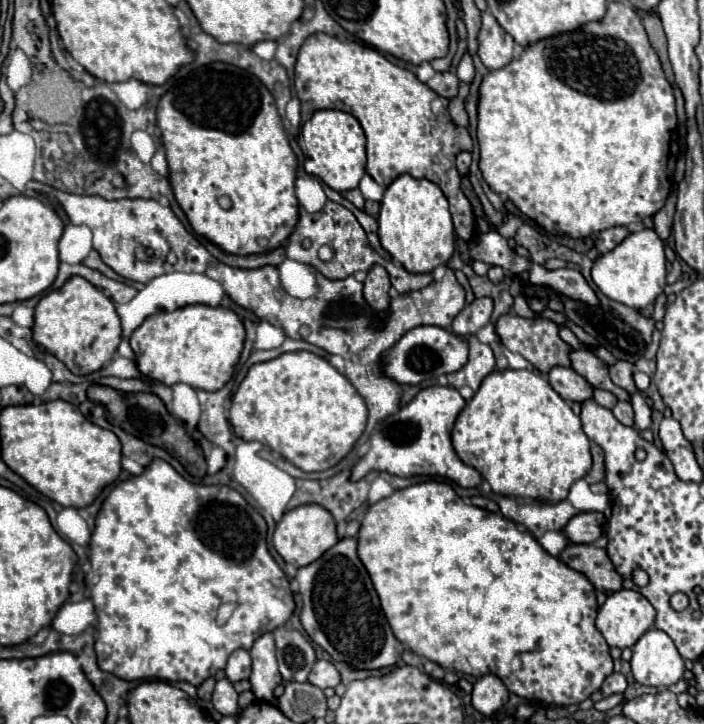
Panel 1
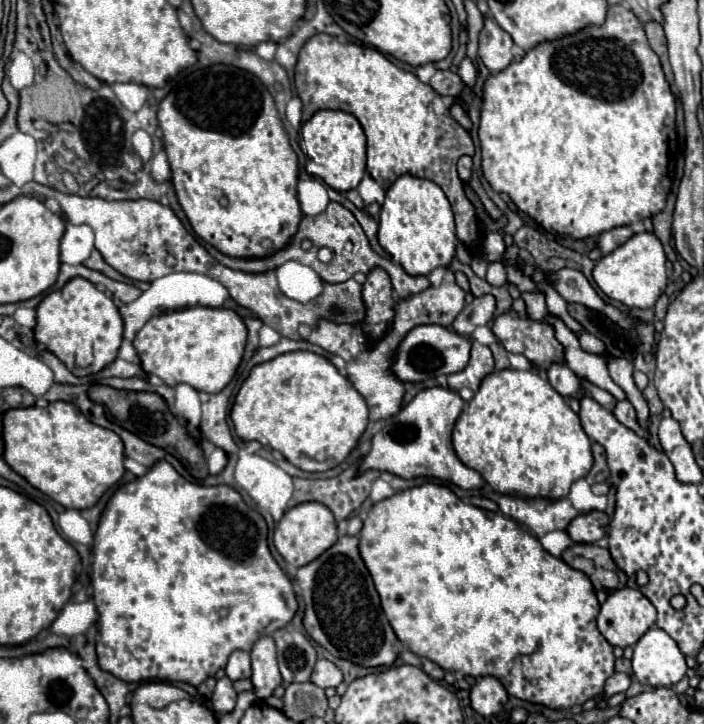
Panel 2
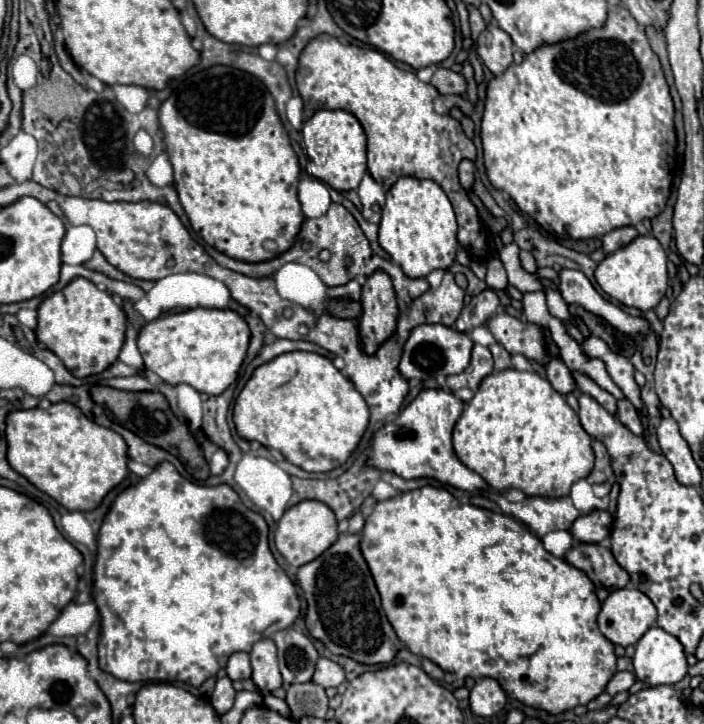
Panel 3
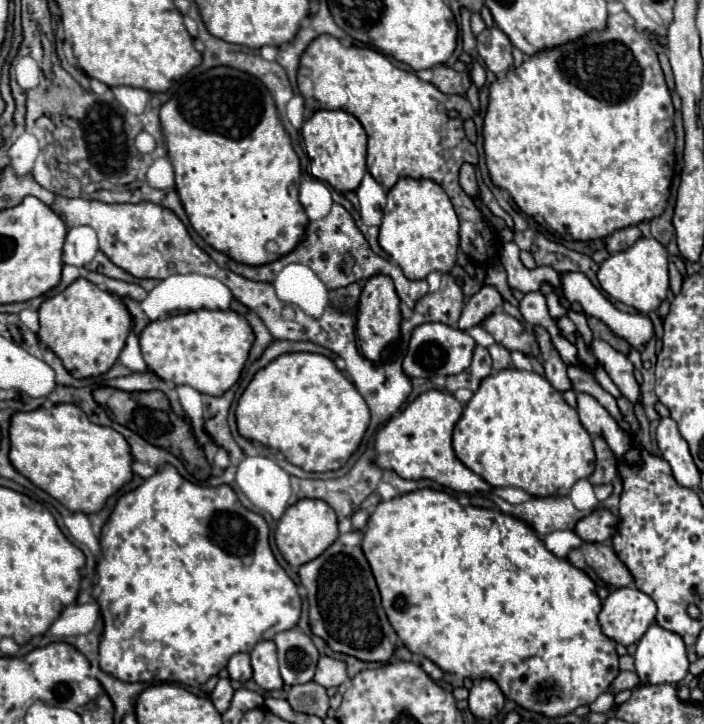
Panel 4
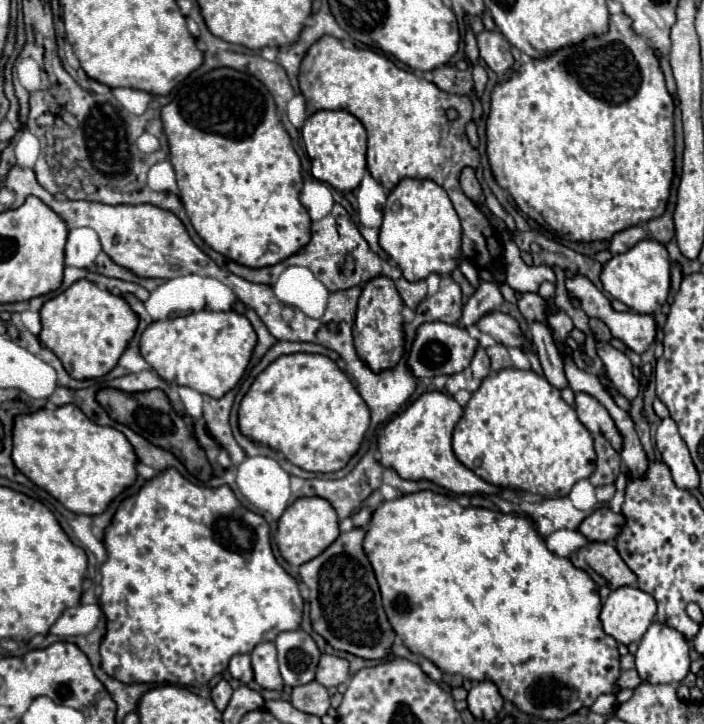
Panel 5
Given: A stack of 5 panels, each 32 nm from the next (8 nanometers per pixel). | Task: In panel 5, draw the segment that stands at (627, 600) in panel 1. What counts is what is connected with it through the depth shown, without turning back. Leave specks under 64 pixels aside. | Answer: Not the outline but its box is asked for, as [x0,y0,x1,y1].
[602,586,656,642]

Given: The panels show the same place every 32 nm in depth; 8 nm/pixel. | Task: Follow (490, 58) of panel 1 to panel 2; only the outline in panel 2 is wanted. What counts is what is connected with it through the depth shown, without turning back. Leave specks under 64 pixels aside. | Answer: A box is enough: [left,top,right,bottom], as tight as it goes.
[478,18,514,74]

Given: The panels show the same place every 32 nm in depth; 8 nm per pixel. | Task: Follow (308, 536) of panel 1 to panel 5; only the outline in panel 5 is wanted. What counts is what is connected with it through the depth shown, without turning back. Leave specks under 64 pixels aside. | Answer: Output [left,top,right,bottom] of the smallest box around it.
[276,496,340,566]

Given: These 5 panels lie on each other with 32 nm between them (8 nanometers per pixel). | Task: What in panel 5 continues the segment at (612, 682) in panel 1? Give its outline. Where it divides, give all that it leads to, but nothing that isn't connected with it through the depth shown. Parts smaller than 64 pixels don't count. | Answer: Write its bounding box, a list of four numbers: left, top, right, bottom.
[616,670,642,688]

